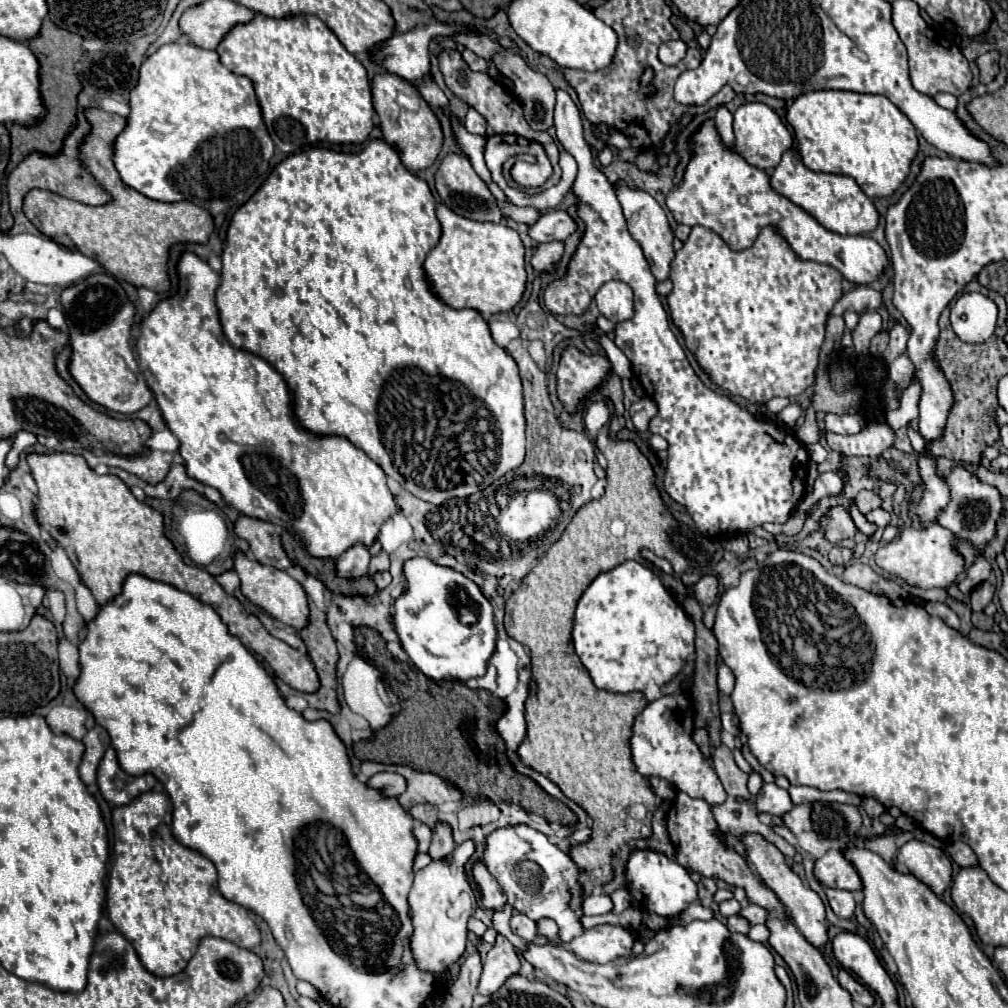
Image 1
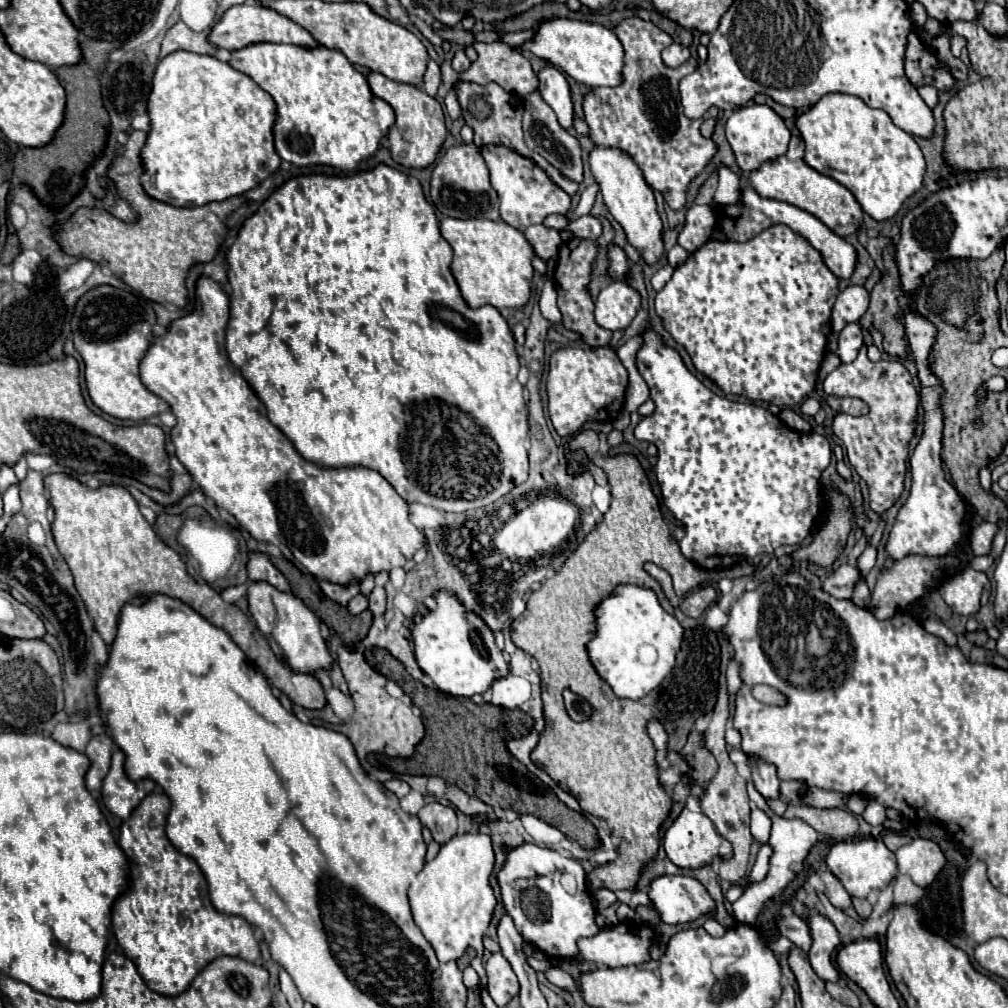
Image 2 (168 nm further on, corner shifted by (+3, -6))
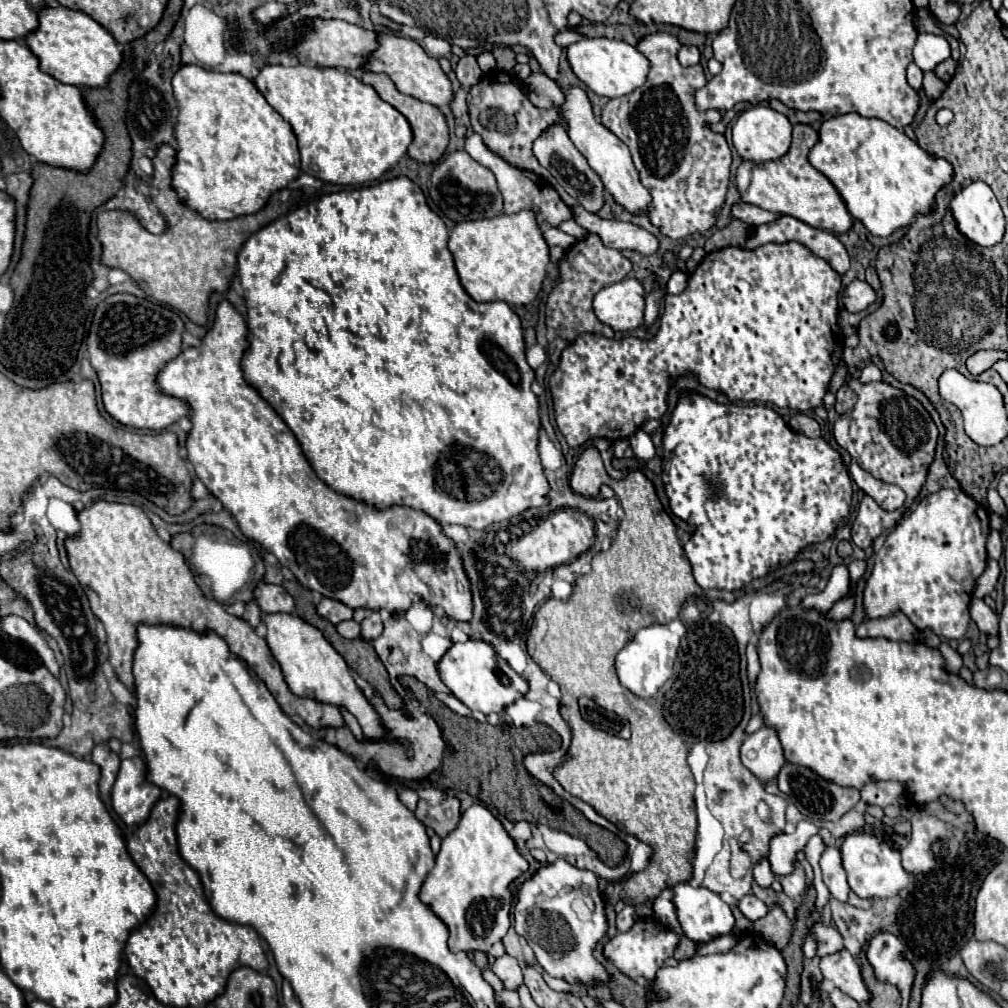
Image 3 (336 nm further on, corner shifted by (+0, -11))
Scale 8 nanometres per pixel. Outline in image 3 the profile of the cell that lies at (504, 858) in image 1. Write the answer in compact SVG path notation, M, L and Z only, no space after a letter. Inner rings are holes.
M557 859L553 863L541 865L527 881L519 883L517 887L517 905L515 905L515 931L525 937L527 945L533 949L537 963L553 977L563 977L567 981L581 981L589 983L591 979L601 979L603 983L609 979L603 965L593 957L593 949L597 941L603 939L607 931L607 917L605 917L605 905L599 897L597 889L597 875L591 871L581 871L567 863L565 859ZM573 887L585 887L589 897L593 899L593 911L595 915L589 915L589 919L579 919L577 913L567 905L565 911L553 909L553 897L567 893Z

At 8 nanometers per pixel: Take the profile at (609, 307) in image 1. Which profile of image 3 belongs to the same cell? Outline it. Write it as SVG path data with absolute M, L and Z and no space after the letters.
M623 279L603 287L593 301L595 315L613 331L633 331L643 323L645 289L637 279Z

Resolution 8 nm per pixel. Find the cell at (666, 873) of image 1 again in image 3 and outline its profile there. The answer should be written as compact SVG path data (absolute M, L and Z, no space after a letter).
M677 883L671 887L671 893L673 893L673 905L675 905L675 911L677 911L677 919L681 923L681 929L683 933L693 939L693 941L699 941L699 943L707 943L719 935L725 935L725 933L731 933L733 929L733 913L731 913L731 907L713 891L709 889L703 889L703 887L691 887L689 883Z

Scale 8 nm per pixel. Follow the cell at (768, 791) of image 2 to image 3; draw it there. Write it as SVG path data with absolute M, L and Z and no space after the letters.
M761 727L749 735L741 745L741 761L763 785L771 783L785 765L781 743L775 731Z

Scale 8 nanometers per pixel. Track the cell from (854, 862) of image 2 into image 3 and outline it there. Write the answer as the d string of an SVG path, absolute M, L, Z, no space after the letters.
M851 833L841 843L841 861L847 871L849 887L855 891L861 899L873 899L873 897L895 897L901 889L905 889L909 883L913 883L913 877L903 871L901 857L895 847L891 847L887 841L877 839L869 833Z

